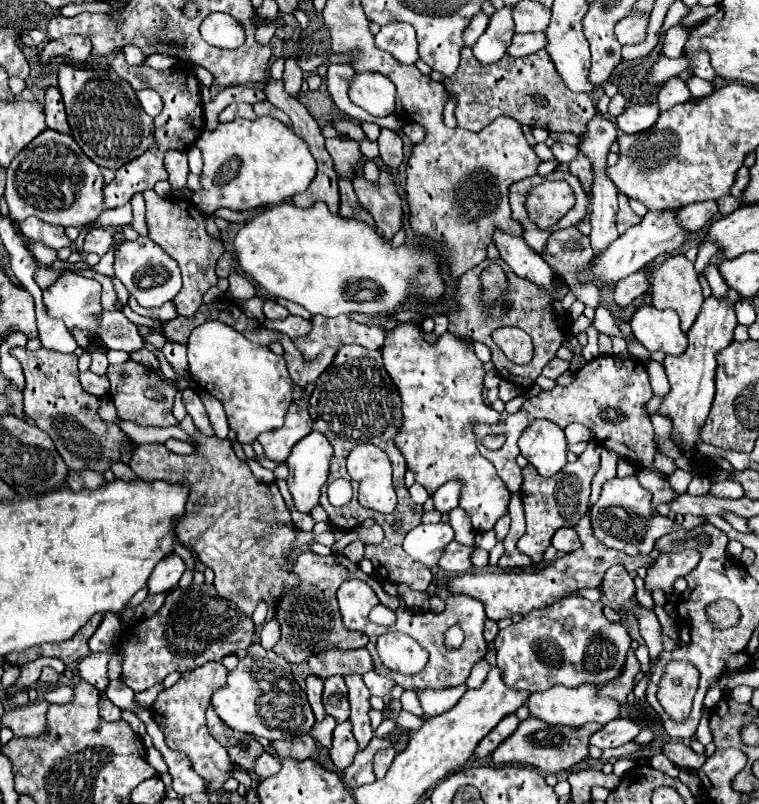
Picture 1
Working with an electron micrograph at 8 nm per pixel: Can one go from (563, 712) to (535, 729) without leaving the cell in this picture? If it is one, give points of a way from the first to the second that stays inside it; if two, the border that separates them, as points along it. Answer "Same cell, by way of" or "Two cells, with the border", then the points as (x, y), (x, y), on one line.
Two cells, with the border (530, 716), (536, 717), (540, 721), (545, 721), (550, 725), (581, 727), (582, 725), (594, 722), (603, 726)

